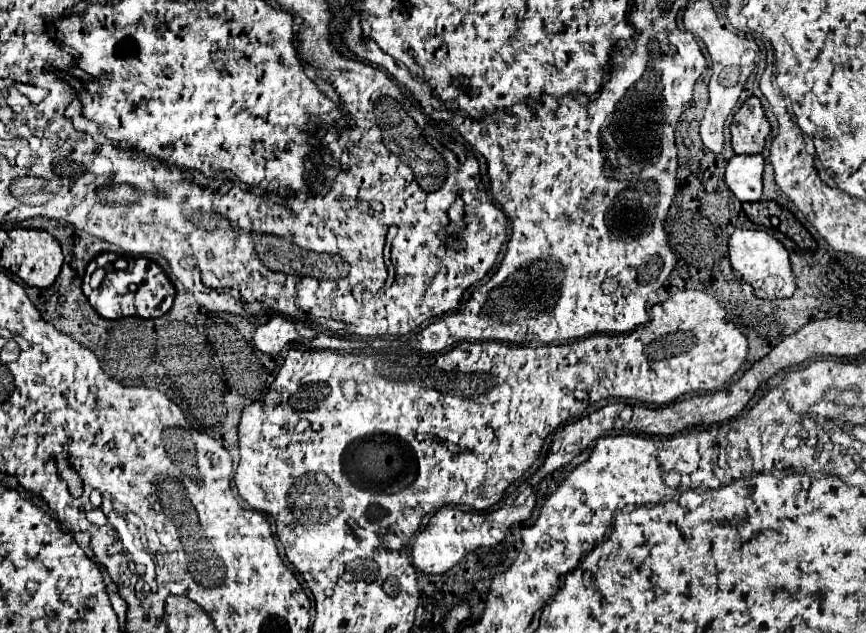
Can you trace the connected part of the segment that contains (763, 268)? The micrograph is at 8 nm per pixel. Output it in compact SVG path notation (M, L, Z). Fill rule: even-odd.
M736 229L730 235L728 251L730 251L730 261L732 261L736 277L752 285L756 297L762 297L762 299L792 297L792 293L796 291L796 283L794 283L794 275L790 267L790 255L786 247L776 237L768 235L766 231Z

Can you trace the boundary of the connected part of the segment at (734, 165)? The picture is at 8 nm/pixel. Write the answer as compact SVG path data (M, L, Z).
M734 155L726 165L726 185L744 201L762 199L762 155Z

